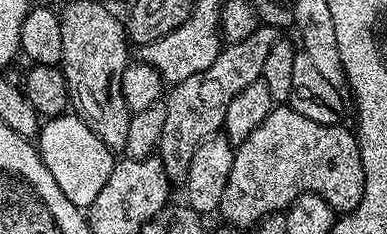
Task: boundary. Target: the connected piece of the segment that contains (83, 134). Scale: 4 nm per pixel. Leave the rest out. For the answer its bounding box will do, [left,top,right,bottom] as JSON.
[35,112,115,208]

